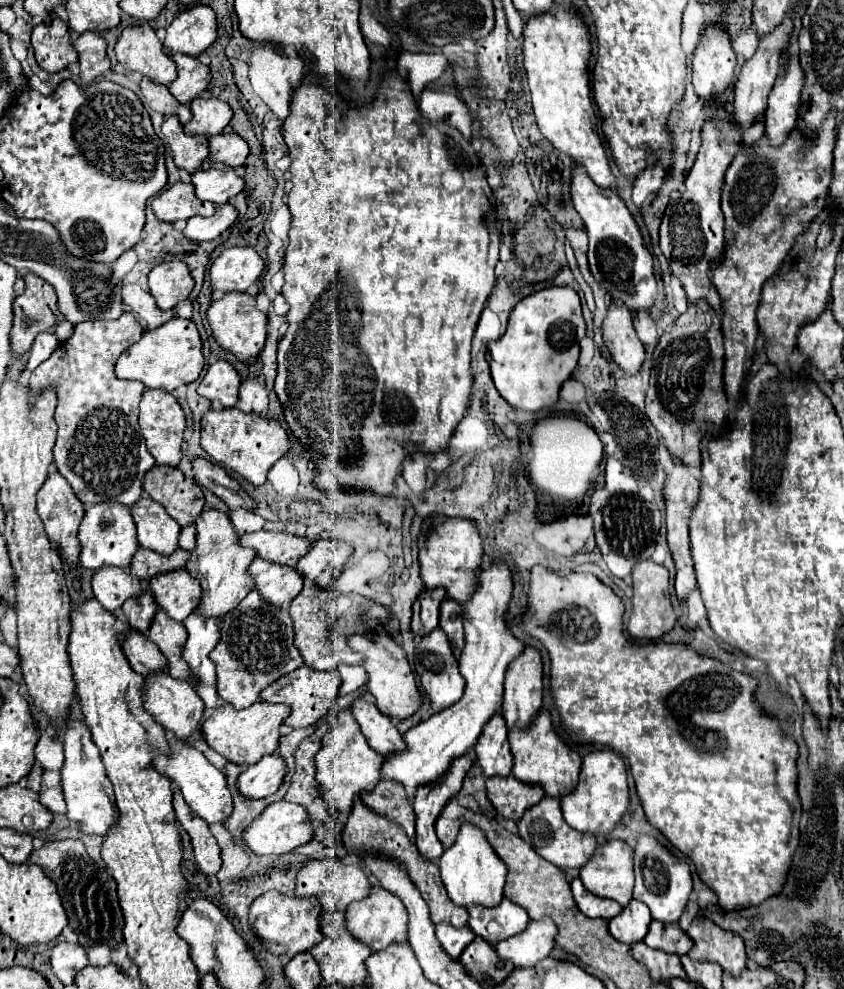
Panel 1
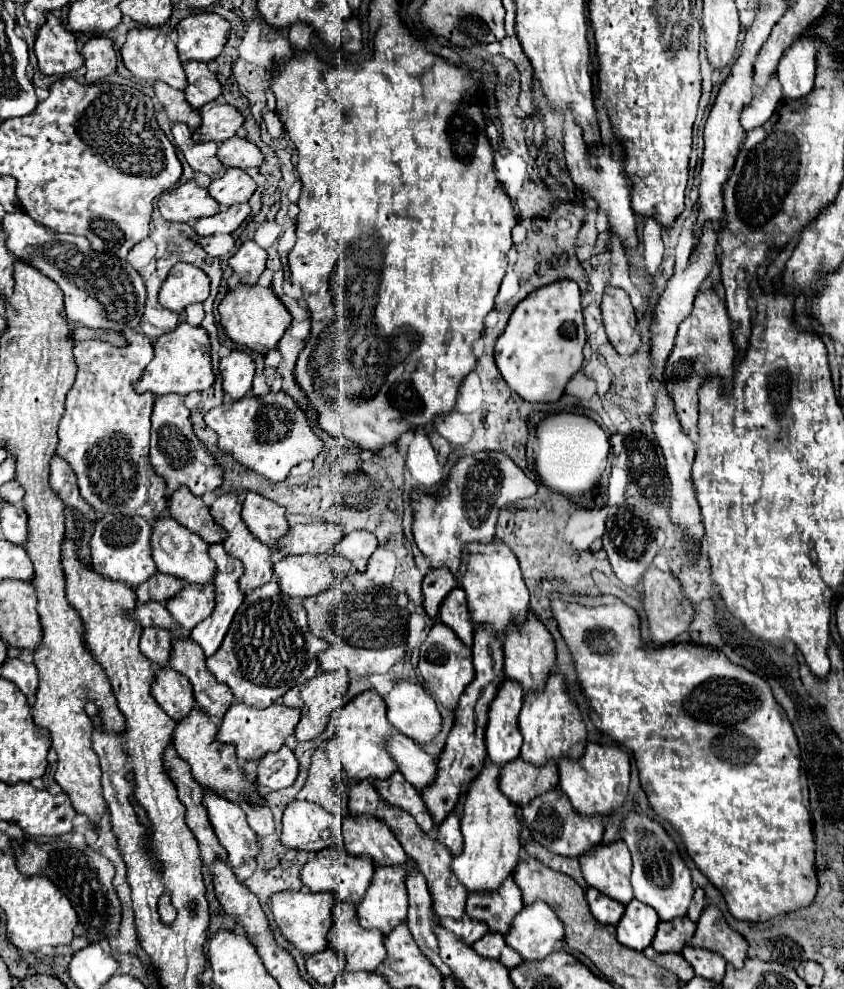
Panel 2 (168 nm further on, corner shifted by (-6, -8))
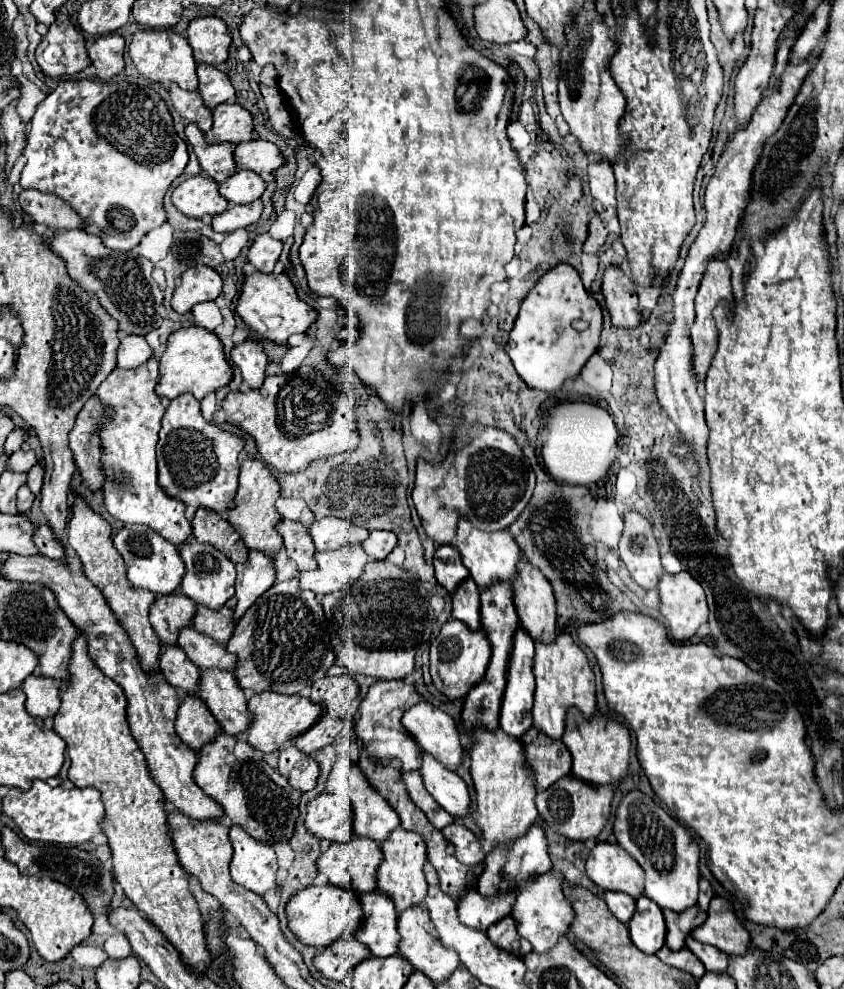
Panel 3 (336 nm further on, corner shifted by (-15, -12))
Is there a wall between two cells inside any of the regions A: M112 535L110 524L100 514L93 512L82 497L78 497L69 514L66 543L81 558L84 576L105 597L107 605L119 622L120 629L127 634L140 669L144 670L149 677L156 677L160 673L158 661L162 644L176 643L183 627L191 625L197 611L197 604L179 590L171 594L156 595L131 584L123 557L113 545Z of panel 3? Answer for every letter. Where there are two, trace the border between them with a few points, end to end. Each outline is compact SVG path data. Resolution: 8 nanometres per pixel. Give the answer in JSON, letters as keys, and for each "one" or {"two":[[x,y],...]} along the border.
{"A":{"two":[[156,595],[149,606],[149,623],[162,643]]}}

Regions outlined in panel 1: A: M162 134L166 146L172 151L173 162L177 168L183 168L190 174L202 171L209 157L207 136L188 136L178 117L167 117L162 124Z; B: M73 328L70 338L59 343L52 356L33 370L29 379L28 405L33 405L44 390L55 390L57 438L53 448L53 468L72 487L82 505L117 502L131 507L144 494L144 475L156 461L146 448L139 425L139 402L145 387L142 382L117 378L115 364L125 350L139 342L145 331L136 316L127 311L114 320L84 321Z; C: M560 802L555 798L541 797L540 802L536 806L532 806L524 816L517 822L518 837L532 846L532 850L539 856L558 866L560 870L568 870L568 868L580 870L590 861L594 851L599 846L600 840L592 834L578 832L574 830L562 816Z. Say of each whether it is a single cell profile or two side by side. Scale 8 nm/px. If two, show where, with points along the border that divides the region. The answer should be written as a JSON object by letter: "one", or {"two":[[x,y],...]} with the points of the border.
{"A":"one","B":"one","C":"one"}

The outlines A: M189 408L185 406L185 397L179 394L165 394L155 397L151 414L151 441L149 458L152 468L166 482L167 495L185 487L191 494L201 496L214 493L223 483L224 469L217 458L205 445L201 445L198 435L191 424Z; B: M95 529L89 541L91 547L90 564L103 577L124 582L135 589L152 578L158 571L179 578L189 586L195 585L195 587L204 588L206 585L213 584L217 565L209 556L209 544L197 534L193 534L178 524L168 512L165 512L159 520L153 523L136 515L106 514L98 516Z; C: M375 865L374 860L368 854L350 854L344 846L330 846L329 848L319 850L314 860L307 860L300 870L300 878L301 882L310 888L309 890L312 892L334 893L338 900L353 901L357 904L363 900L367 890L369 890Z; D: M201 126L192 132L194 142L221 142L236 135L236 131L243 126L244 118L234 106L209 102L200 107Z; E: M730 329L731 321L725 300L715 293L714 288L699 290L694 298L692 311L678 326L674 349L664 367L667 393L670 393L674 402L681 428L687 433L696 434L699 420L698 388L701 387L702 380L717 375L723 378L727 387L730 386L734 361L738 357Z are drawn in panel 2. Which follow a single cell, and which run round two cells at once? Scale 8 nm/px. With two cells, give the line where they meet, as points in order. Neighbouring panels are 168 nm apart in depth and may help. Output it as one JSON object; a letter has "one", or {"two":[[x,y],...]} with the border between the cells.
{"A":"one","B":{"two":[[152,523],[150,535],[151,556],[154,565],[159,570]]},"C":"one","D":"one","E":"one"}

